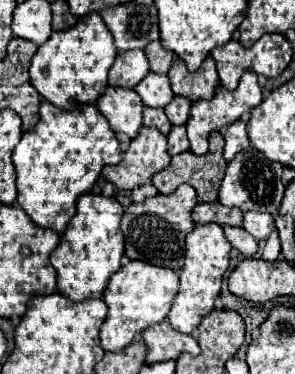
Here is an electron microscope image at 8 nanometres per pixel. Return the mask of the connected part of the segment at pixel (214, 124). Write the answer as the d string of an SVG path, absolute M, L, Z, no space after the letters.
M243 73L241 81L239 81L239 87L235 91L227 91L223 87L217 87L215 91L215 97L211 101L195 101L191 105L191 115L189 115L189 121L185 123L187 127L187 137L189 137L189 143L191 143L191 151L195 155L205 155L207 153L207 145L209 145L209 135L213 131L219 131L227 125L231 125L233 121L241 119L243 113L251 111L253 107L257 107L259 103L263 101L263 93L261 93L261 87L257 83L257 77L255 73Z

